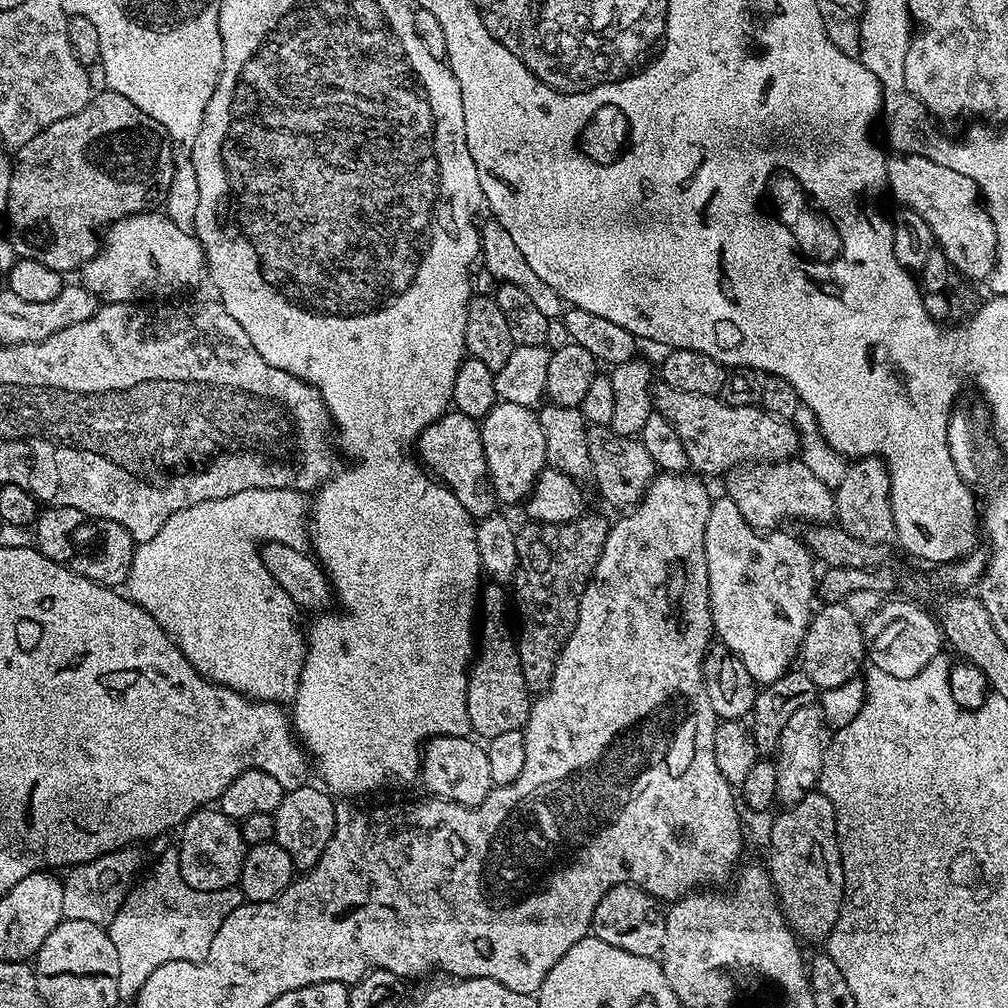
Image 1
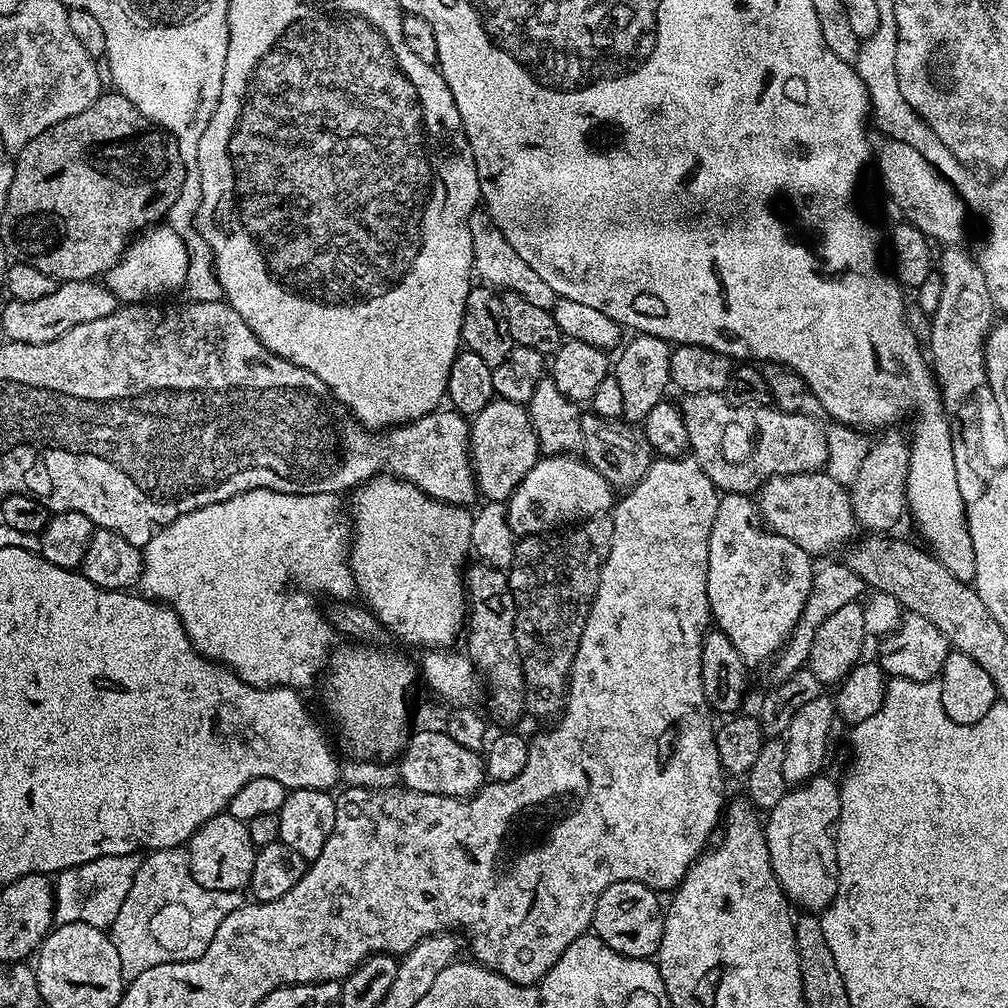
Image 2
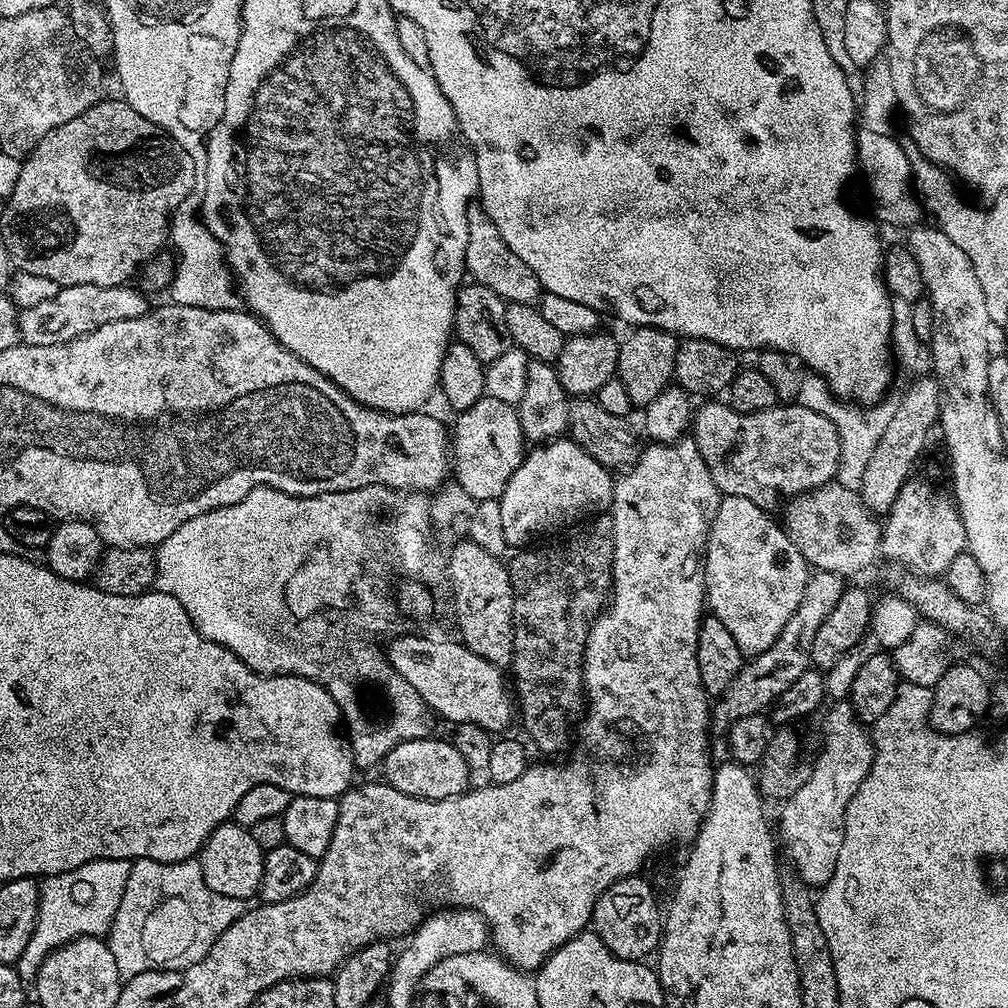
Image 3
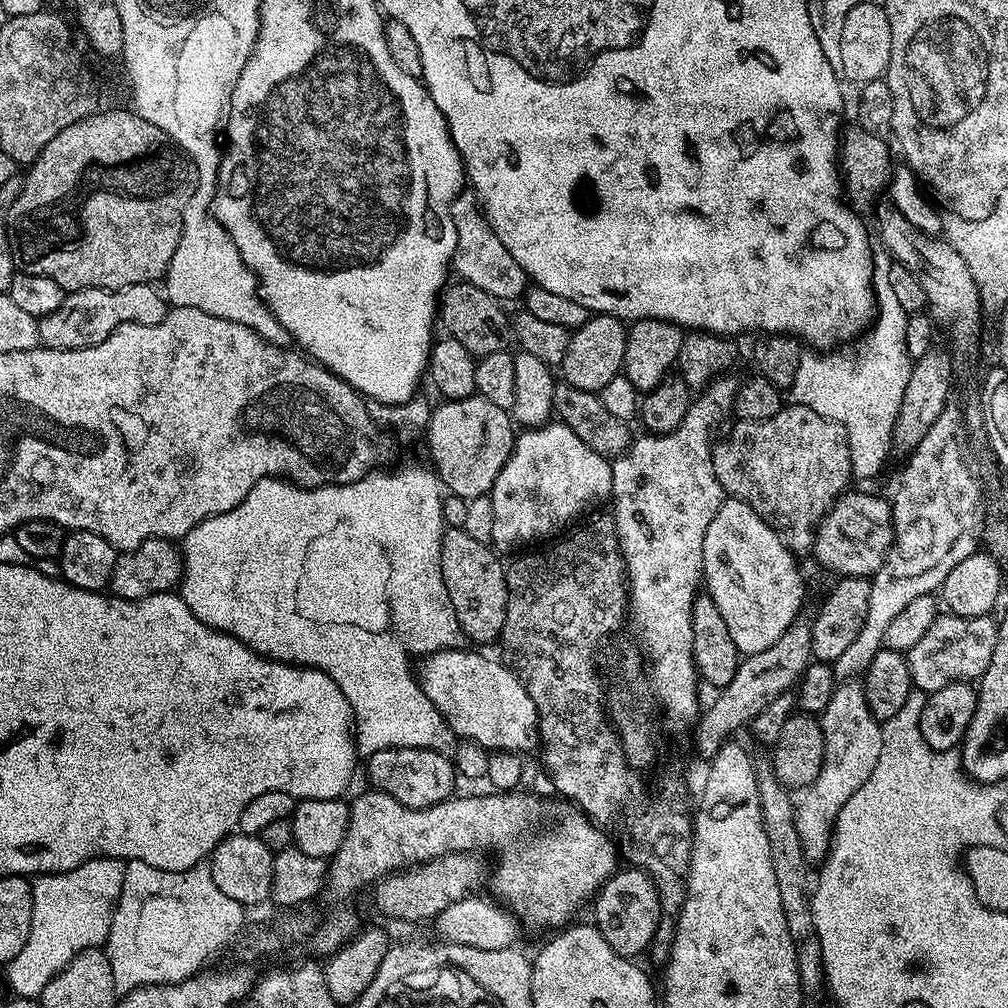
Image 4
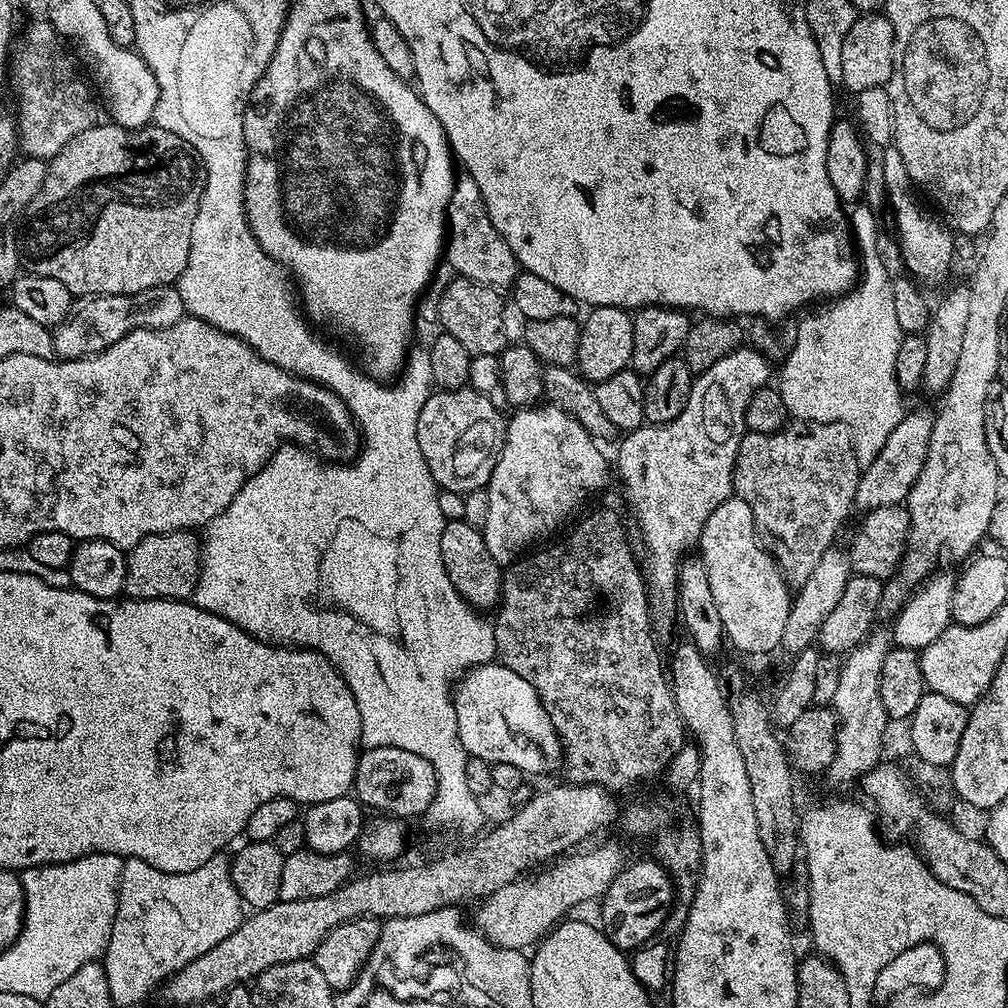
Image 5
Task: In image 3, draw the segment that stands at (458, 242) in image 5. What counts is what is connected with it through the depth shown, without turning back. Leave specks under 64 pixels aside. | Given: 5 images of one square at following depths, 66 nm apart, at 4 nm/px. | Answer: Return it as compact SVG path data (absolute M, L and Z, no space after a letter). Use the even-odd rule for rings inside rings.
M473 202L468 205L466 214L466 258L464 267L467 275L473 281L498 294L508 304L531 304L535 305L542 295L542 289L534 270L506 246L502 234L498 234L498 226L486 214L486 210L479 202Z

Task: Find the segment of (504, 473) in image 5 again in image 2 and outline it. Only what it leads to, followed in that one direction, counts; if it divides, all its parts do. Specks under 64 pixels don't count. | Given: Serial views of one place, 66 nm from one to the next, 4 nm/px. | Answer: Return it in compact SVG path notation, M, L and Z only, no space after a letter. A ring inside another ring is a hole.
M575 455L544 456L537 460L530 474L522 478L506 503L508 525L517 538L543 536L546 532L575 526L591 516L607 513L614 504L614 489L608 485L606 478L602 478L602 474L598 474L598 470Z

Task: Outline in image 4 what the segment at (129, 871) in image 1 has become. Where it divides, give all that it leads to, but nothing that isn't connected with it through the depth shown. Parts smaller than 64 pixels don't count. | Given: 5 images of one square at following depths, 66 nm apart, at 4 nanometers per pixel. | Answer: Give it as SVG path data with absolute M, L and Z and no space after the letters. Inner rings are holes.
M97 858L65 872L45 872L31 881L32 921L26 946L6 965L8 984L20 998L39 998L42 990L78 953L107 945L110 922L122 894L123 860Z

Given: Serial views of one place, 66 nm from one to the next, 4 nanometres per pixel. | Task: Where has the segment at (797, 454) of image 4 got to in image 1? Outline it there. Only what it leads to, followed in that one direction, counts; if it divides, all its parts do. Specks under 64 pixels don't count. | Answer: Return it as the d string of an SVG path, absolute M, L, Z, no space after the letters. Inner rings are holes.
M663 382L653 383L651 394L653 409L678 430L678 438L682 438L682 446L686 446L689 465L705 477L723 477L753 462L787 460L800 451L800 433L787 419L772 416L760 406L735 408L719 396L686 394L686 390L674 390L674 386Z

